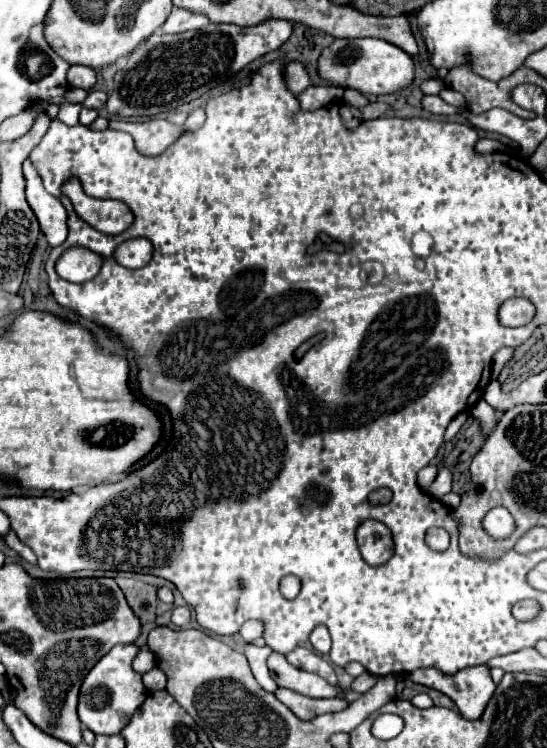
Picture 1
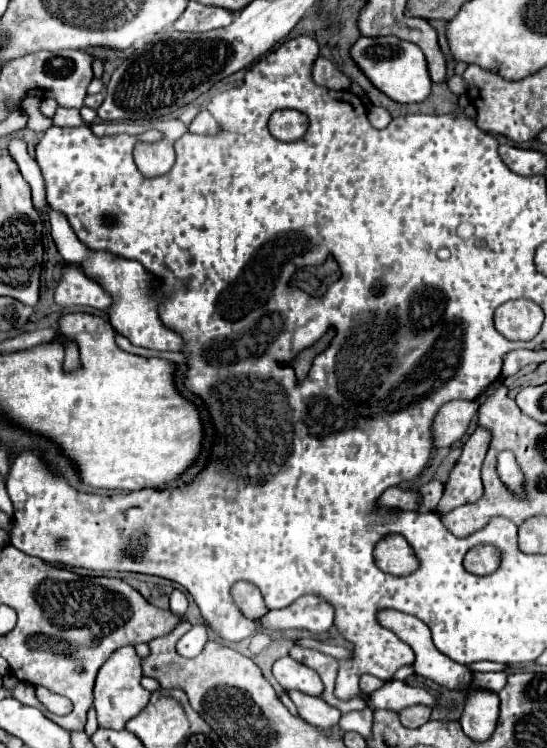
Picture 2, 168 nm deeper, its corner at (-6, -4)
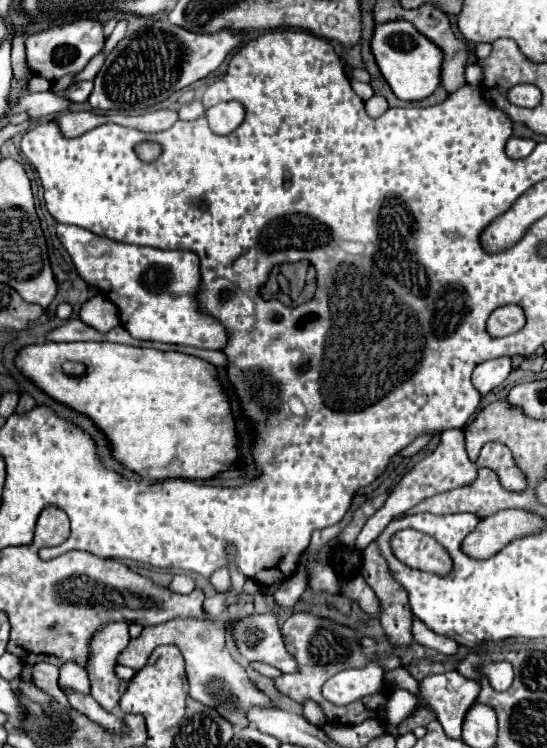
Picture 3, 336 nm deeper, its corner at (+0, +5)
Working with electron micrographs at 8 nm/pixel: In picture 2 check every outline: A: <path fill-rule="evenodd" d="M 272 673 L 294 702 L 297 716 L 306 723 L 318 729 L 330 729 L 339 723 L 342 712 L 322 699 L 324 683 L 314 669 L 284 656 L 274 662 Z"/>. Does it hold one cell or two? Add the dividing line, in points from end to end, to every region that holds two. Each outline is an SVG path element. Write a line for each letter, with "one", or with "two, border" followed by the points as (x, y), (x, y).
A: two, border (287, 691), (295, 689), (307, 694), (320, 696)

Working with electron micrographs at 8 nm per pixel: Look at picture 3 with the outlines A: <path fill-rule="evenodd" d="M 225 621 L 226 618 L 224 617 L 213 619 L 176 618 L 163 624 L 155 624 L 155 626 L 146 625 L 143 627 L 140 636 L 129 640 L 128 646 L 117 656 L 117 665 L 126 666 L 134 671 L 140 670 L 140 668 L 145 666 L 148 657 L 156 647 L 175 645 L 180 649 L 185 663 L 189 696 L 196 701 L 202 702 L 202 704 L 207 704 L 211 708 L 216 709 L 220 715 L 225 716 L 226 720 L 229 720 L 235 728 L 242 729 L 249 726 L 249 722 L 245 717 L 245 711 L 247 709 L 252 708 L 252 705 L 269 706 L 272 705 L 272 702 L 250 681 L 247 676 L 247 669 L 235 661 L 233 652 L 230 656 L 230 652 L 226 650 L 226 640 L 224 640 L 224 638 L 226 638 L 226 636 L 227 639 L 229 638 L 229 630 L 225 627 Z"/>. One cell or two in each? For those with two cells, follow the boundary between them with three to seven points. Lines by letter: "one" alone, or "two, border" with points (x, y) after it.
A: one

